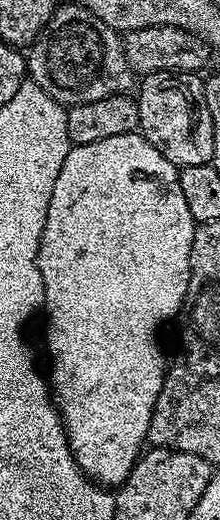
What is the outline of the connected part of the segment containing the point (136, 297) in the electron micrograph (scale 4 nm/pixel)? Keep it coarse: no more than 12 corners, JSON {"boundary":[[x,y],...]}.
{"boundary":[[142,135],[68,151],[38,261],[49,387],[124,484],[197,222]]}

